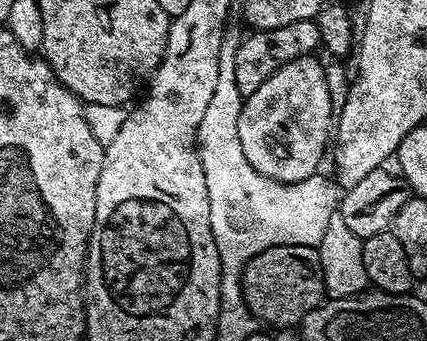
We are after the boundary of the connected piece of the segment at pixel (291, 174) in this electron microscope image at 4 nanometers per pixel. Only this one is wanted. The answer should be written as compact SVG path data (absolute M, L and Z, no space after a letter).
M303 55L300 59L282 65L269 79L262 81L254 93L250 93L240 105L238 117L238 141L246 161L254 165L259 175L270 177L279 183L297 183L310 178L321 170L324 150L330 147L330 128L334 123L334 103L332 91L328 88L328 79L324 76L324 67L312 55Z

